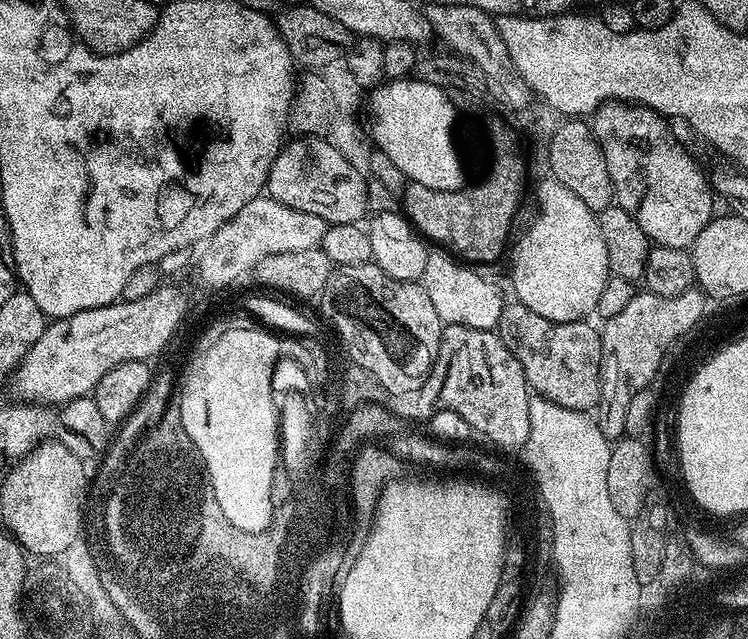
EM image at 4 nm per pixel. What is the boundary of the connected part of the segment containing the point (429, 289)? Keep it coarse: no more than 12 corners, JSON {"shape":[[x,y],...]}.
{"shape":[[447,251],[422,283],[444,324],[489,330],[506,297]]}

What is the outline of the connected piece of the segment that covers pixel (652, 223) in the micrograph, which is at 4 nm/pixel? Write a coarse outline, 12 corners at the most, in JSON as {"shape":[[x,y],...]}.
{"shape":[[643,104],[590,117],[615,203],[653,245],[691,249],[714,189]]}

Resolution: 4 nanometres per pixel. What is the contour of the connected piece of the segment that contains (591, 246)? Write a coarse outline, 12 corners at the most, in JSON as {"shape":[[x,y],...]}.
{"shape":[[555,178],[511,249],[515,299],[554,322],[596,311],[597,213]]}

